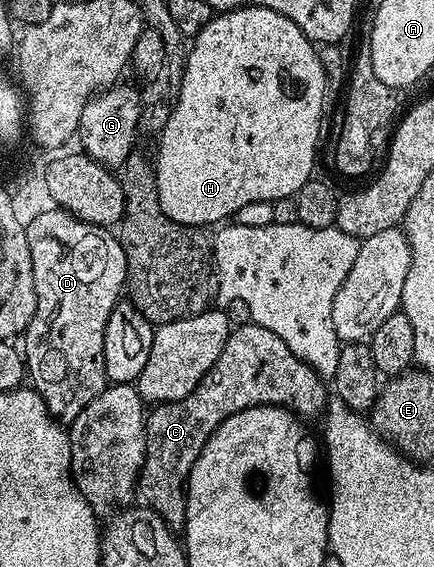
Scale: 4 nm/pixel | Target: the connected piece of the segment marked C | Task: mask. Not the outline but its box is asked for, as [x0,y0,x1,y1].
[139,321,327,529]

